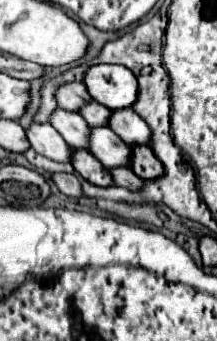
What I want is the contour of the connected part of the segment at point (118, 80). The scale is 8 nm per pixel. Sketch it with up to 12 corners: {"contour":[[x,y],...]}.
{"contour":[[97,64],[85,74],[93,100],[131,108],[139,94],[133,72]]}

